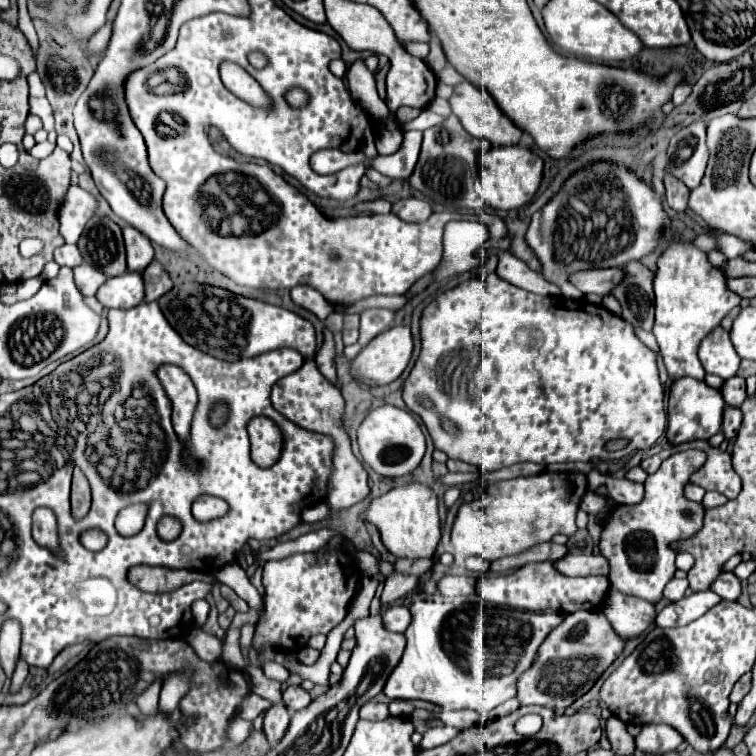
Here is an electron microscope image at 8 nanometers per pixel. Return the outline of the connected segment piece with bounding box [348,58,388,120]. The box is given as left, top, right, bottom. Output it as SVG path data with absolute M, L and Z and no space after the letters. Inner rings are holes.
M359 58L350 66L348 86L352 98L360 106L364 106L374 120L382 120L388 116L388 108L378 96L374 74L367 69L363 58Z

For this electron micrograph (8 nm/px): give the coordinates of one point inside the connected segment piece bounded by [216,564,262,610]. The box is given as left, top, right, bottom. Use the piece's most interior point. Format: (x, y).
(232, 575)

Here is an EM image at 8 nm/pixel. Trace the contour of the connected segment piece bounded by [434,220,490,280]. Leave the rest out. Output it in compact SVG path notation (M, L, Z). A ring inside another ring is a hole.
M450 222L444 230L444 258L436 268L434 280L476 268L474 252L488 240L490 232L482 222Z

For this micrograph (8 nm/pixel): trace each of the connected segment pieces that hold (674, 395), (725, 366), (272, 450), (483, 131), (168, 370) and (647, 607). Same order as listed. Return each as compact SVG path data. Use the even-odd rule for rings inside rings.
M676 378L670 386L670 400L668 400L668 428L666 438L672 446L690 442L690 440L708 440L722 428L722 412L724 412L724 398L722 394L708 386L704 380L694 378Z
M716 326L698 346L698 358L708 374L720 378L732 378L738 372L740 356L736 354L728 332L722 326Z
M264 416L252 418L248 422L248 436L250 436L250 456L256 466L268 468L280 458L282 434L272 420Z
M464 80L460 84L456 84L454 88L454 94L450 96L450 108L452 112L458 116L460 124L464 126L466 132L470 132L472 136L476 138L486 138L490 144L494 146L502 146L502 144L518 144L520 142L520 136L522 132L514 126L514 122L510 118L506 118L502 114L502 110L498 108L498 104L494 102L494 98L480 86L474 86L472 82Z
M158 366L156 376L172 402L172 424L178 434L178 438L186 438L190 432L192 414L198 402L196 388L190 380L190 376L180 366Z
M616 588L608 590L604 614L614 626L614 630L624 636L624 640L640 636L654 620L656 610L654 604L644 602L642 598L622 594Z

